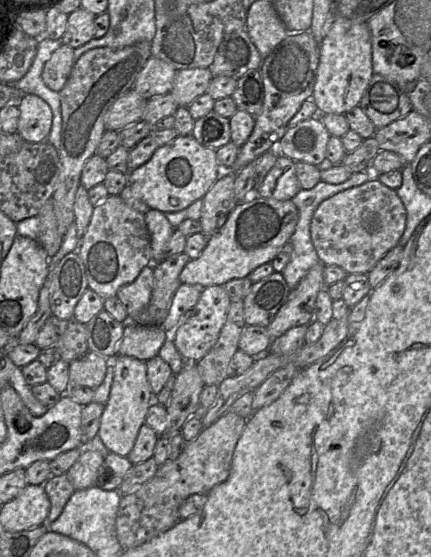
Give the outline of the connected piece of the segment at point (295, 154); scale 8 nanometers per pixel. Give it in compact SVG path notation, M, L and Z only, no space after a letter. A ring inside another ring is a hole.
M317 115L288 128L274 150L295 162L318 166L326 158L330 136Z

